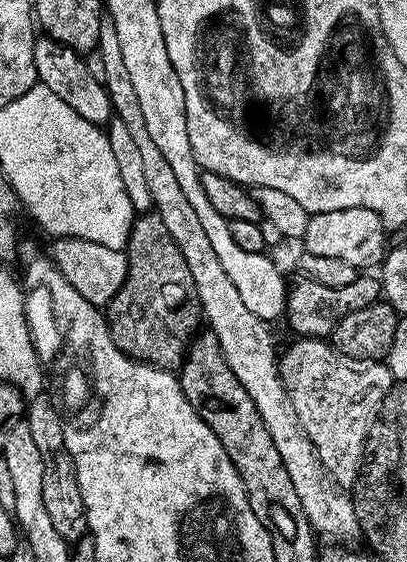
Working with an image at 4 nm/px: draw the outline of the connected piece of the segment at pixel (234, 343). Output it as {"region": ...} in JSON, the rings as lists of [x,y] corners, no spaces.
{"region":[[[109,17],[103,18],[100,25],[100,41],[96,50],[100,53],[100,57],[104,57],[102,83],[106,86],[106,92],[114,106],[114,115],[120,121],[124,121],[124,125],[128,125],[132,137],[136,140],[136,146],[140,149],[140,161],[144,165],[144,178],[148,181],[148,193],[152,193],[152,201],[154,202],[153,210],[164,221],[168,233],[172,233],[172,241],[176,241],[176,245],[180,245],[180,253],[184,253],[184,261],[188,261],[188,270],[191,271],[192,281],[196,285],[198,303],[202,306],[205,326],[213,331],[214,336],[220,341],[220,349],[224,353],[224,361],[228,365],[228,369],[232,369],[232,373],[236,373],[236,381],[240,381],[240,385],[244,385],[248,397],[252,397],[252,405],[256,405],[256,413],[260,413],[260,421],[264,421],[264,429],[268,429],[272,442],[276,444],[276,449],[280,453],[280,461],[284,461],[284,469],[288,469],[288,477],[292,477],[292,485],[296,485],[296,494],[300,497],[300,505],[304,505],[304,513],[308,513],[308,521],[312,525],[315,536],[330,545],[357,544],[354,542],[359,542],[362,539],[362,521],[355,500],[353,498],[350,500],[346,496],[349,494],[320,461],[312,441],[306,436],[306,430],[302,428],[302,422],[298,420],[296,409],[286,392],[282,374],[278,371],[280,355],[277,350],[274,352],[274,339],[270,336],[271,324],[252,313],[244,305],[239,290],[232,285],[231,278],[224,273],[219,258],[212,250],[212,245],[208,241],[203,227],[200,226],[200,220],[196,217],[195,210],[192,209],[192,205],[188,205],[188,200],[184,197],[184,192],[180,189],[180,184],[176,181],[171,167],[168,166],[167,159],[161,155],[158,146],[152,142],[152,137],[148,137],[148,129],[144,129],[144,116],[140,110],[140,100],[136,98],[132,80],[128,78],[128,68],[124,65],[124,56],[120,54],[120,40],[116,37],[116,29]]]}

